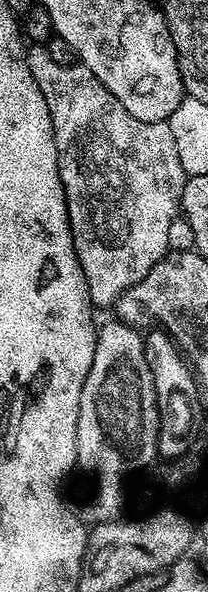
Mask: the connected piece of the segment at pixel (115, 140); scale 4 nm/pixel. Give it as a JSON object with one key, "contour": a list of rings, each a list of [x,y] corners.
{"contour":[[[30,45],[25,59],[31,68],[31,76],[35,76],[35,84],[39,84],[39,92],[43,92],[43,100],[47,100],[47,112],[51,112],[75,256],[83,268],[94,307],[112,307],[127,288],[139,284],[139,280],[170,253],[167,232],[171,220],[181,214],[183,184],[187,177],[183,164],[179,164],[173,127],[169,122],[135,120],[135,116],[103,88],[99,76],[95,76],[91,68],[80,64],[55,64],[48,45]]]}

